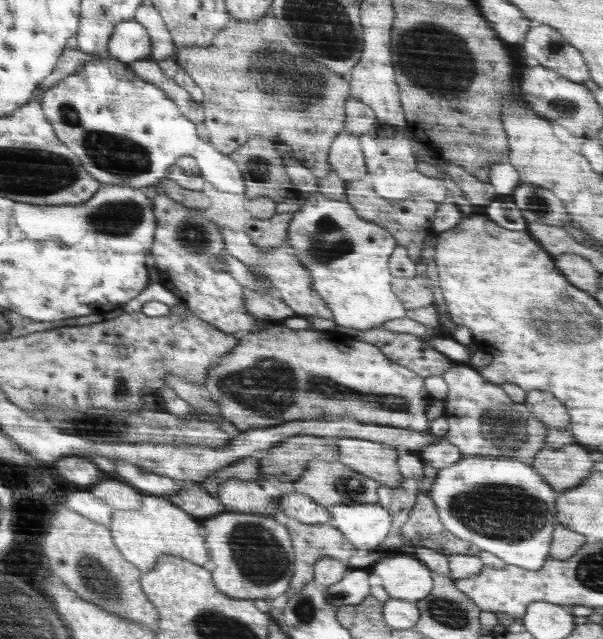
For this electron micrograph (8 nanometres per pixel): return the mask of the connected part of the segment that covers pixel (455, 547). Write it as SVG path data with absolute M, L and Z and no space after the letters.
M420 486L416 503L410 510L408 521L401 528L393 529L383 544L385 544L385 546L381 546L381 550L399 550L399 548L403 548L404 544L409 544L409 546L413 546L414 548L416 546L421 546L421 548L431 548L431 550L441 552L446 556L452 554L478 556L478 552L481 551L471 541L461 540L461 538L451 534L444 528L438 507L435 505L435 502L433 502L431 494L422 493Z

